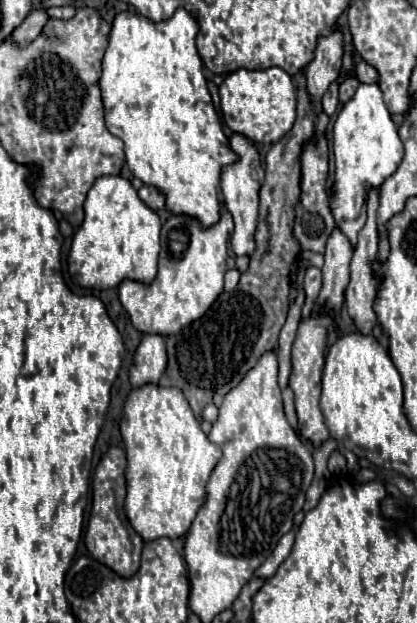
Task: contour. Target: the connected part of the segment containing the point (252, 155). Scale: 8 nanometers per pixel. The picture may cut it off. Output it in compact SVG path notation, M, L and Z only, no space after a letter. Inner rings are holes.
M237 132L231 134L229 146L237 154L237 160L229 166L223 166L223 170L221 170L221 192L223 192L225 206L231 212L233 222L235 222L235 230L231 234L231 250L237 256L243 256L243 254L253 254L255 252L255 238L253 236L255 236L255 228L257 228L259 190L261 190L261 184L265 180L265 170L261 166L257 148L253 146L253 142L247 136L237 134Z

